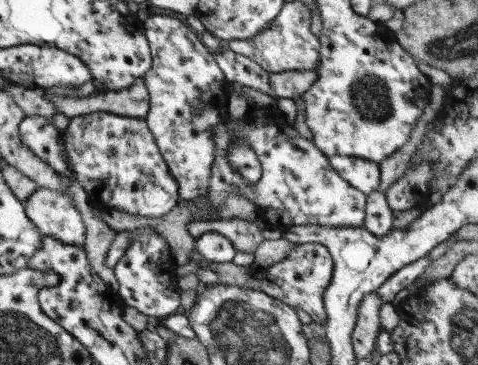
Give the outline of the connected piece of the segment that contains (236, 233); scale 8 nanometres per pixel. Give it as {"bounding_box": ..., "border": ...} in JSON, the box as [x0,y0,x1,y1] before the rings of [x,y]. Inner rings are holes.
{"bounding_box":[186,219,267,254],"border":[[[240,219],[192,222],[186,228],[192,240],[196,240],[205,231],[217,232],[225,236],[236,251],[245,254],[254,254],[258,245],[263,243],[267,237],[262,235],[263,230],[254,223]]]}

